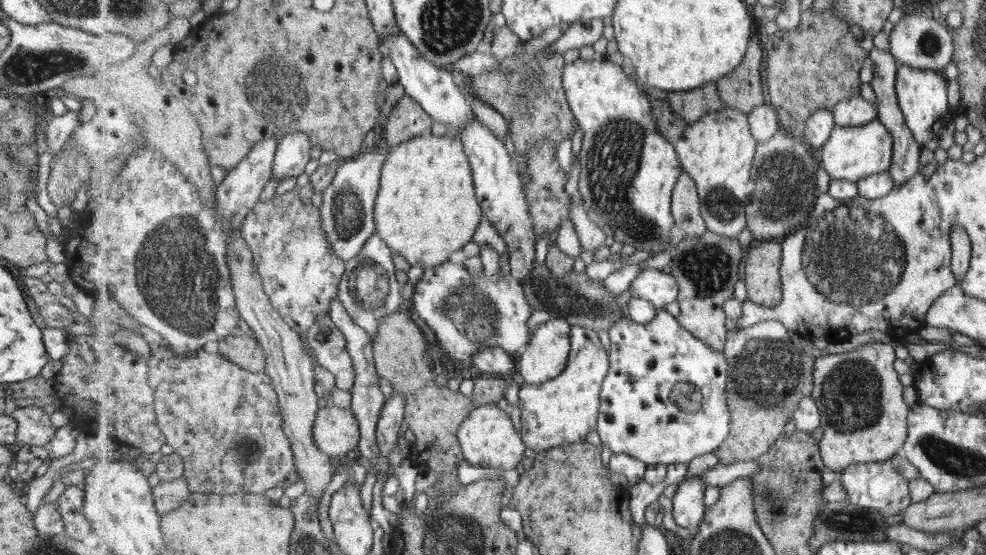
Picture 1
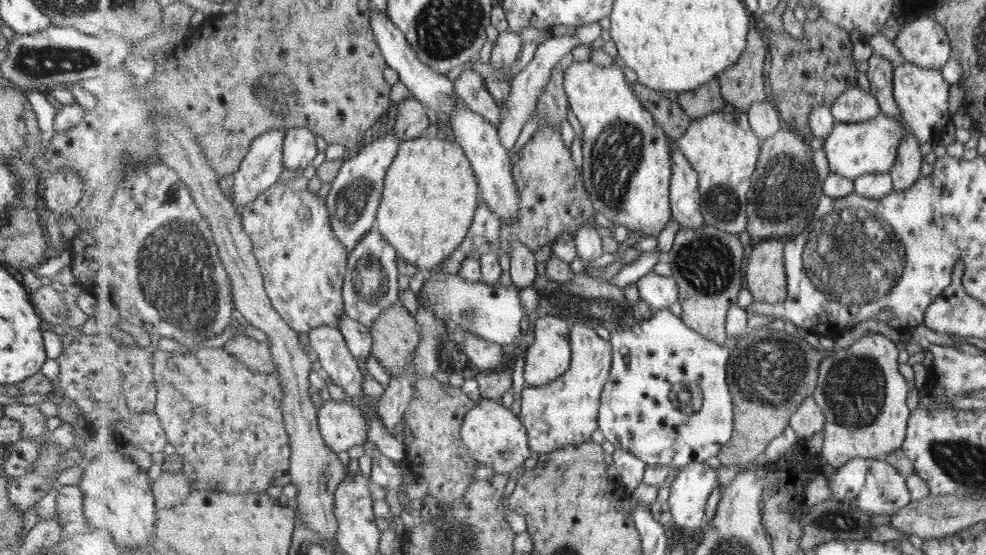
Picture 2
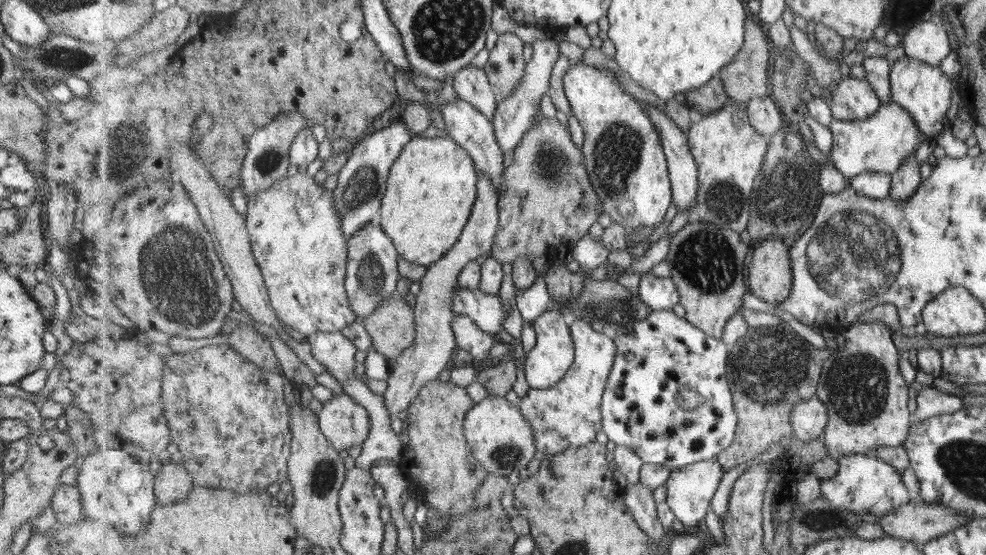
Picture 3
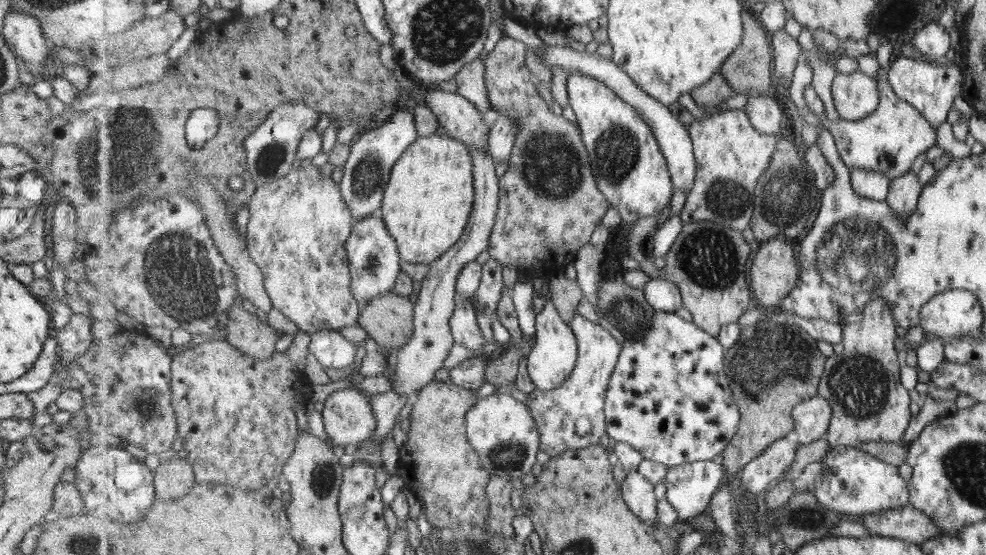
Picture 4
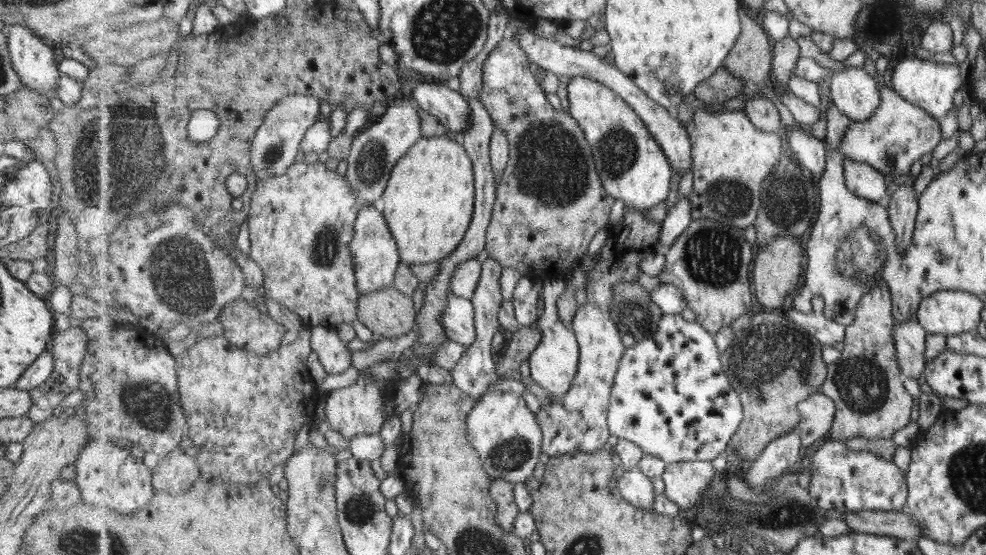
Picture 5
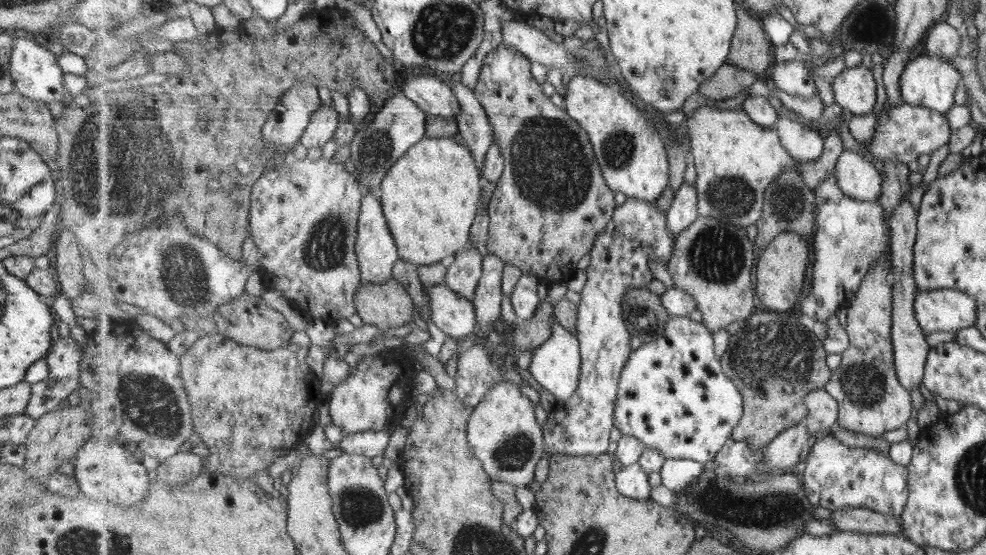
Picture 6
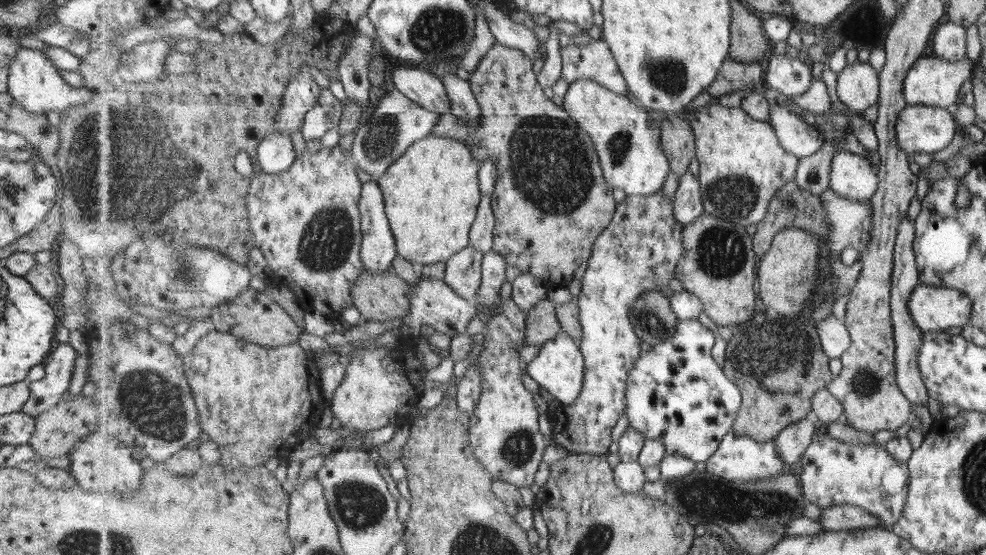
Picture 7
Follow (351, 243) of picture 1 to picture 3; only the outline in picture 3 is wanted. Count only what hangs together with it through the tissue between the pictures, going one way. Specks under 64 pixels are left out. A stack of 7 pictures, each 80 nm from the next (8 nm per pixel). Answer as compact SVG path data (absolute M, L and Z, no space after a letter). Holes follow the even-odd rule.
M400 117L391 120L388 126L365 135L351 146L351 155L340 170L338 184L334 189L335 204L342 214L342 229L348 240L367 223L378 219L382 200L388 189L391 169L414 137L414 132L410 131L407 123Z

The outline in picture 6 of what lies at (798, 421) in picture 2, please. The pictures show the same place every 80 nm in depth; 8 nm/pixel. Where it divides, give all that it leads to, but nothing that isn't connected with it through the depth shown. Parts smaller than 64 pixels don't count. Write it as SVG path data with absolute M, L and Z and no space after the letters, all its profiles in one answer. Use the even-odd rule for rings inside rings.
M823 388L810 392L805 402L809 414L804 422L809 428L809 436L815 440L822 435L830 434L839 421L840 406L837 399Z

